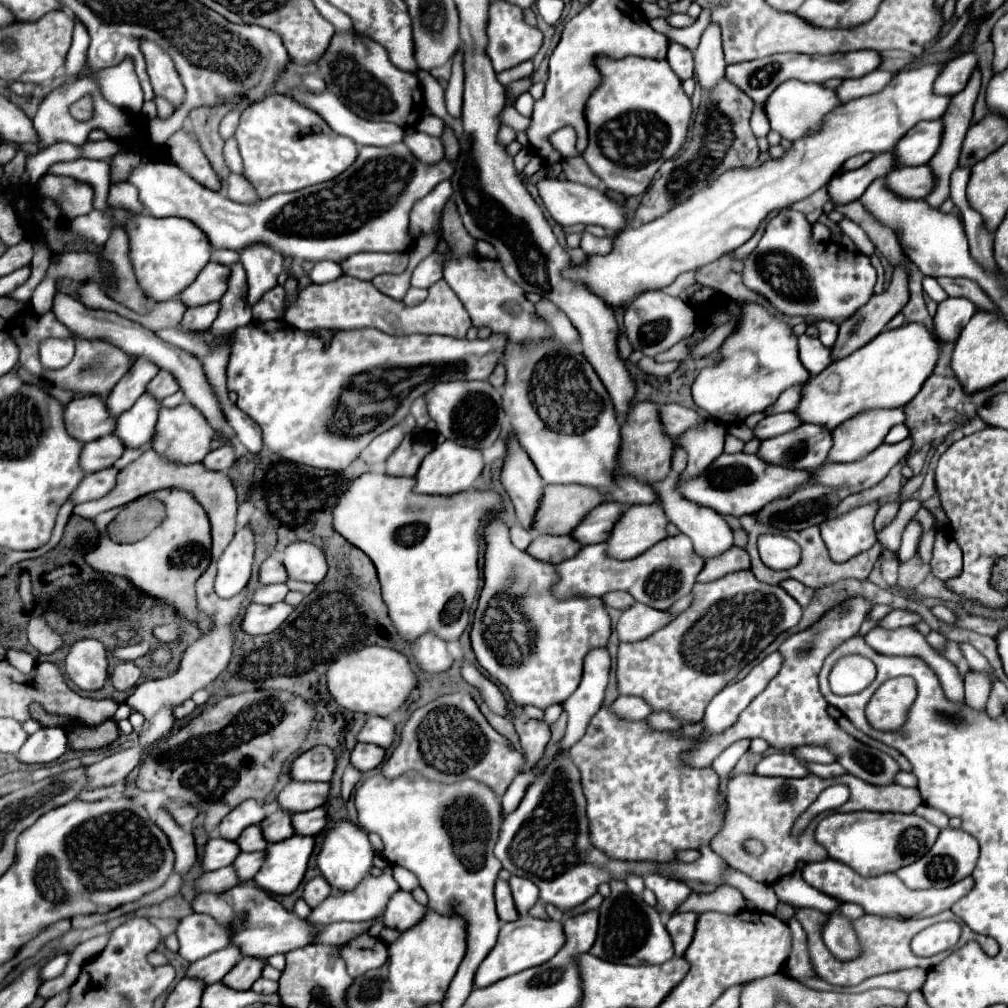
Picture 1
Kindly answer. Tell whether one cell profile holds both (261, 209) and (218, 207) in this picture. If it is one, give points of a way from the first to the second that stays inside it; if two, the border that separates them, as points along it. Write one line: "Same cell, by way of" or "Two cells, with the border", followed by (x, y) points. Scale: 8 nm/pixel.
Same cell, by way of (229, 206)

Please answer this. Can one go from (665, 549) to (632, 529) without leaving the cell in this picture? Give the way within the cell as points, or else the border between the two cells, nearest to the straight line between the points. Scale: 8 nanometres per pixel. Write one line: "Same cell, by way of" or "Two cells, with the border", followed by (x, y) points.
Two cells, with the border (605, 542), (607, 544), (607, 557), (626, 561), (637, 558), (640, 554), (654, 546), (654, 544), (669, 536)

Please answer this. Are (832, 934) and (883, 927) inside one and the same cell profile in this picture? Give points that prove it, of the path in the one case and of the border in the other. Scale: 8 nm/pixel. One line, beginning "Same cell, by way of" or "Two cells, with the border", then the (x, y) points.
Two cells, with the border (853, 959), (859, 956), (862, 949), (851, 923), (855, 919), (865, 916), (865, 914)

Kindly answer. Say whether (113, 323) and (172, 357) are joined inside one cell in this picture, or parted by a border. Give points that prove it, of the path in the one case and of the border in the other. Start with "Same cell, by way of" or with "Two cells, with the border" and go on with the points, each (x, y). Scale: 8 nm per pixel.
Same cell, by way of (142, 342)

